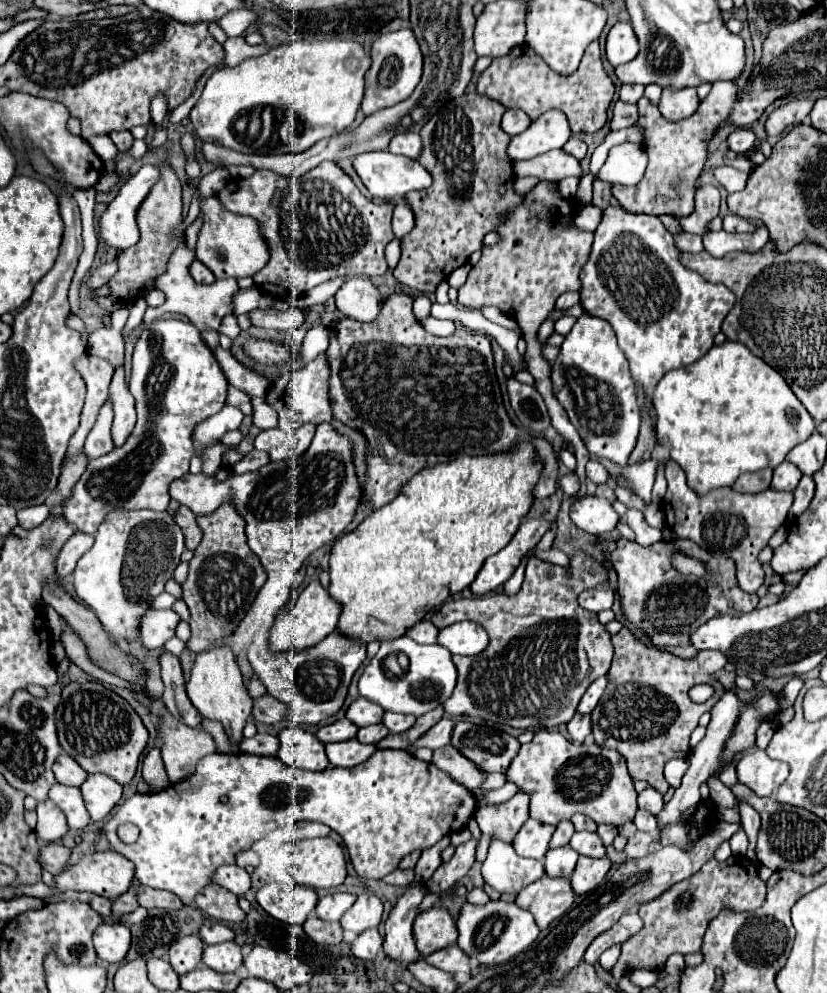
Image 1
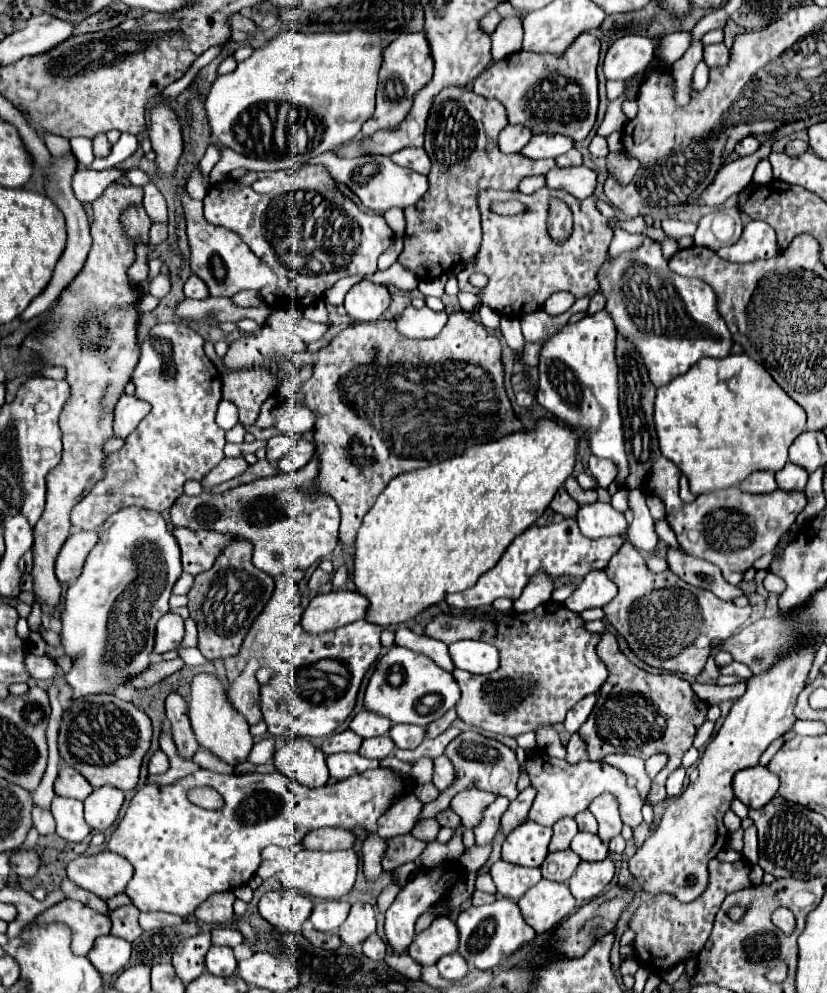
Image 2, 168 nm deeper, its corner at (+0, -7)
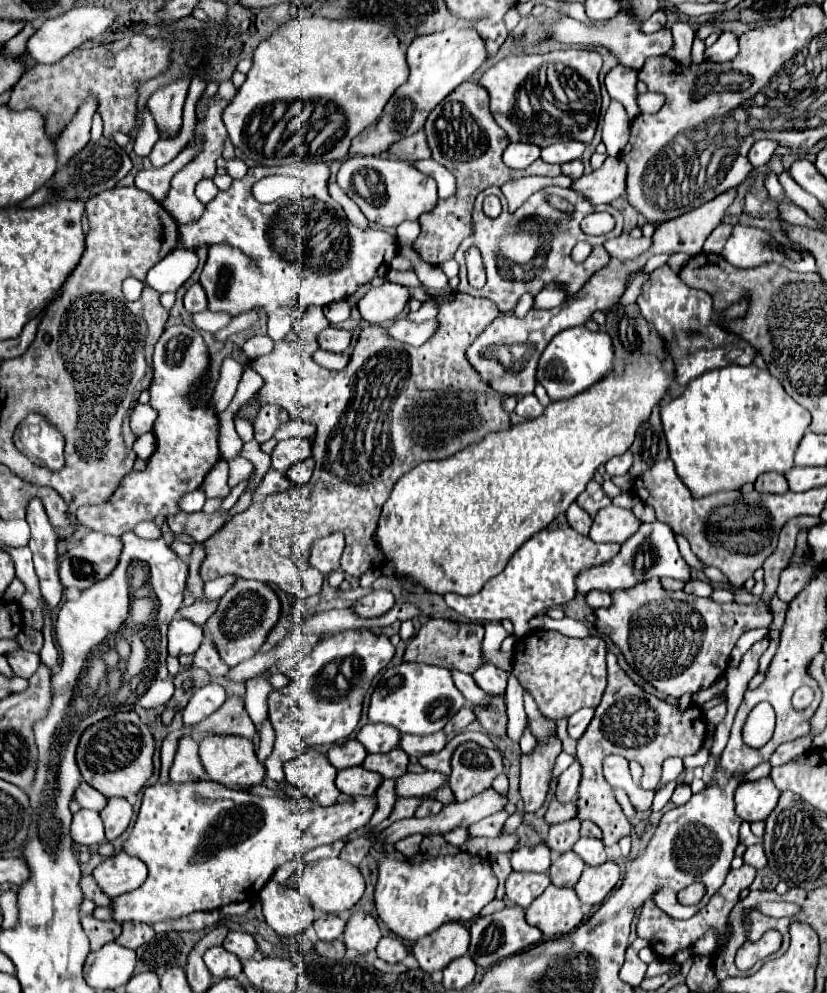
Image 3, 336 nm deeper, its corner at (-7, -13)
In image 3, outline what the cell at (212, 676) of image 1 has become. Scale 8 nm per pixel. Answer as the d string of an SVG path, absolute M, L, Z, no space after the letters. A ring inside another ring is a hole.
M204 735L200 741L200 761L212 781L232 789L248 789L254 783L262 783L266 775L264 765L256 757L254 743L240 739L240 735Z

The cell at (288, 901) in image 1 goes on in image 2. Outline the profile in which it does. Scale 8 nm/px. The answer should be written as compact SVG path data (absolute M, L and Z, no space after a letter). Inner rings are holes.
M269 891L259 901L259 913L273 927L299 933L303 921L309 919L313 901L297 891Z

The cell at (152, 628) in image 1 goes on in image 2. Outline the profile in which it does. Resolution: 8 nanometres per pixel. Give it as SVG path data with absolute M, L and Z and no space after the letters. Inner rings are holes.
M165 613L165 617L157 623L157 635L155 635L155 651L165 653L171 649L177 649L183 641L183 617L175 613Z

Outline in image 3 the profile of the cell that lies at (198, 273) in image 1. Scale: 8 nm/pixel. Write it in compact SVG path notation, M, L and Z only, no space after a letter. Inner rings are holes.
M194 283L194 285L186 291L186 295L184 295L184 307L186 307L186 311L190 311L190 313L206 311L206 309L208 309L206 301L208 301L208 299L206 299L206 291L202 289L200 283Z

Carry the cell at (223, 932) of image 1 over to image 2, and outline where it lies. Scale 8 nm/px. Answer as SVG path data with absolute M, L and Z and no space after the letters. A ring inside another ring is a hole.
M217 927L217 929L213 929L211 937L213 937L213 945L237 947L239 943L243 943L243 935L237 929L229 929L229 927Z

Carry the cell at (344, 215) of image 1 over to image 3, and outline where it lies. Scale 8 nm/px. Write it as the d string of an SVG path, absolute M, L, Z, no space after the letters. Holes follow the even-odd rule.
M296 163L296 165L286 165L286 167L250 167L244 179L238 179L232 183L228 191L220 191L208 205L204 215L192 223L192 225L182 225L180 233L184 235L184 245L186 249L196 249L200 245L212 245L212 243L228 243L232 247L238 247L242 253L254 259L254 263L266 273L266 275L276 275L282 279L282 275L294 275L298 273L300 279L300 303L302 305L328 305L334 301L342 301L350 293L356 291L356 287L368 279L372 279L378 269L384 263L384 253L386 247L396 249L398 241L392 233L384 231L382 227L368 225L366 229L360 229L352 225L342 209L340 203L336 203L326 189L330 171L326 163ZM272 173L292 173L302 179L302 197L296 201L274 201L274 203L258 203L252 195L252 185Z

